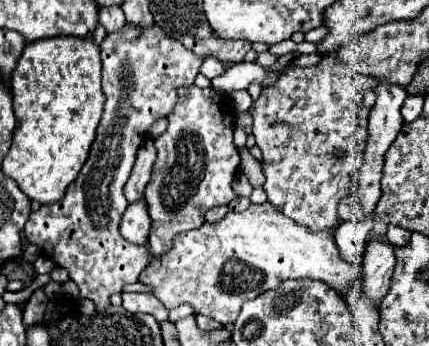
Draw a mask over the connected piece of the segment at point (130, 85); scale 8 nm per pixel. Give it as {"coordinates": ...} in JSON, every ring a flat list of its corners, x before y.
{"coordinates":[[126,24,122,32,108,34,106,40,102,42,102,90,106,94,106,106,104,106,104,114,102,114,90,156,80,176,68,186,64,198,56,204,40,206,40,210,32,212,26,222,24,234,28,242,38,244,44,256,54,260,62,268,66,268,70,272,70,278,78,284,80,296,86,300,92,300,98,312,110,308,112,294,122,294,124,286,138,282,140,272,150,262,148,246,130,244,118,232,120,216,128,206,122,188,128,182,132,164,136,162,136,152,144,142,148,128,158,118,164,118,172,112,178,100,176,90,182,86,190,86,194,82,202,60,204,56,196,56,194,52,188,52,184,46,180,46,180,42,168,38,156,24,144,32,140,32,140,28]]}

